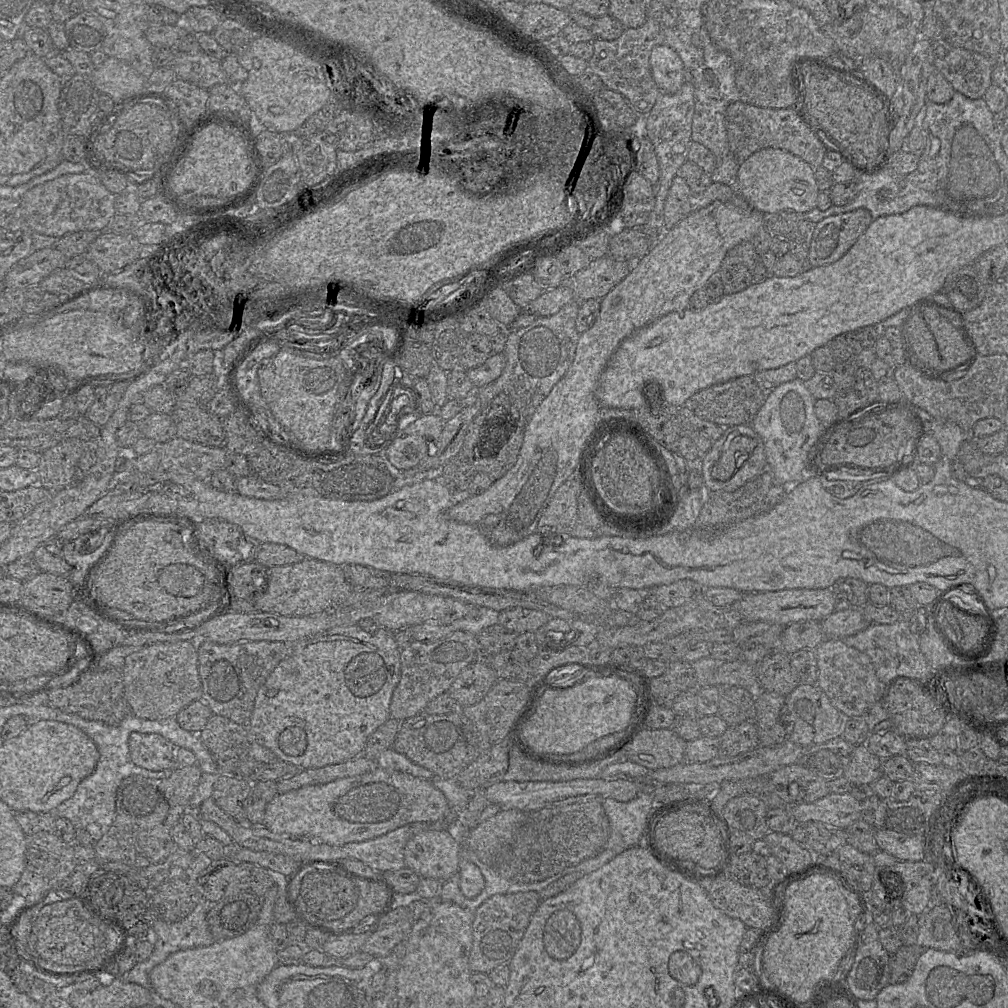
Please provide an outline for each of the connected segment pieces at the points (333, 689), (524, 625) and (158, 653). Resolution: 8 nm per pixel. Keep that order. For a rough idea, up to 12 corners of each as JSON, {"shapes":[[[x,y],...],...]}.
{"shapes":[[[385,628],[292,644],[251,740],[302,769],[362,755],[390,718]],[[517,606],[500,611],[499,624],[517,633],[535,632],[550,618]],[[197,642],[125,658],[125,699],[162,720],[202,698]]]}

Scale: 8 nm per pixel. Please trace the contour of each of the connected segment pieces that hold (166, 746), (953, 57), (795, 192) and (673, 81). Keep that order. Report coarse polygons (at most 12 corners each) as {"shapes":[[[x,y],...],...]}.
{"shapes":[[[132,732],[132,761],[173,770],[177,748],[159,734]],[[931,41],[934,66],[956,92],[983,98],[1001,58]],[[778,148],[740,164],[735,190],[764,214],[817,207],[815,168]],[[666,44],[653,47],[650,67],[661,93],[685,82],[683,61]]]}

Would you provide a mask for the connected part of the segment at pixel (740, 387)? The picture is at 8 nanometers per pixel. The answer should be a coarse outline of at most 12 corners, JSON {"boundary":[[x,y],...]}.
{"boundary":[[753,376],[698,391],[683,406],[723,427],[750,424],[766,399]]}

